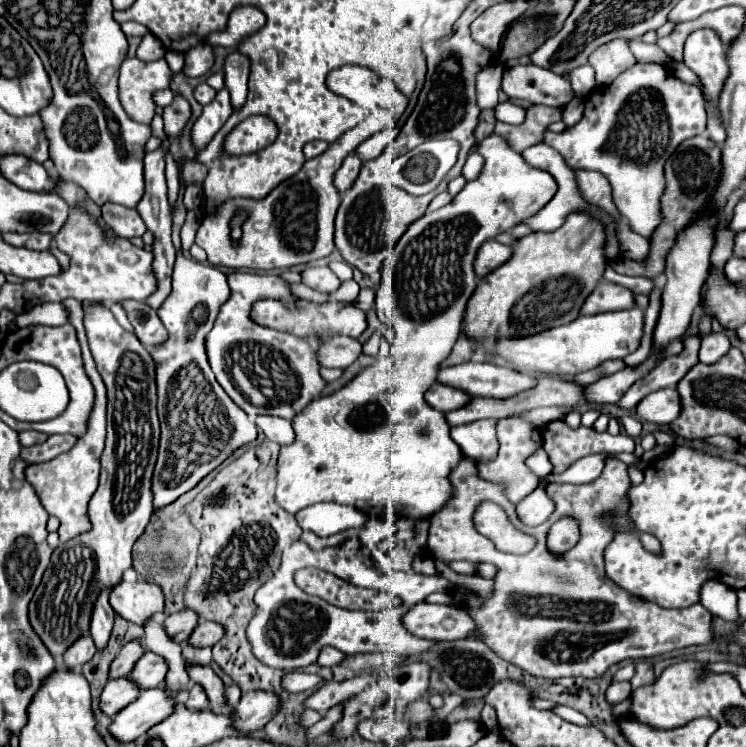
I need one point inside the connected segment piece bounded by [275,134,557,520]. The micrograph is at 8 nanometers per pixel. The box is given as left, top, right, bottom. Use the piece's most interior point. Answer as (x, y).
(376, 444)

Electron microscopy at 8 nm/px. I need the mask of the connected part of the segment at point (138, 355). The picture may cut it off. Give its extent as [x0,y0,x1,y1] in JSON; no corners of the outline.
[29,302,159,662]

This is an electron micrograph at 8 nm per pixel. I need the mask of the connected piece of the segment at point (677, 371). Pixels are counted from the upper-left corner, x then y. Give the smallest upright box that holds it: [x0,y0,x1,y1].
[619,336,699,408]

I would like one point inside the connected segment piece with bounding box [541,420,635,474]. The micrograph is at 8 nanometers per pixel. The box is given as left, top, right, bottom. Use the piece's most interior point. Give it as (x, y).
(564, 445)

